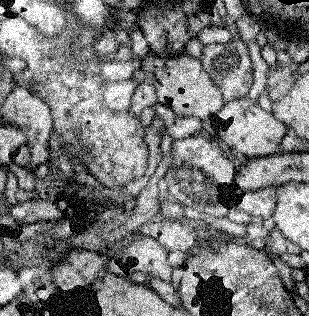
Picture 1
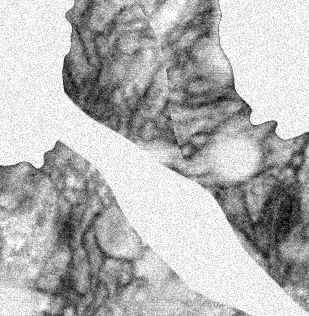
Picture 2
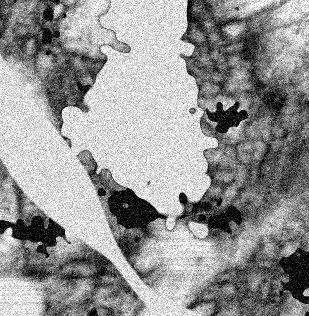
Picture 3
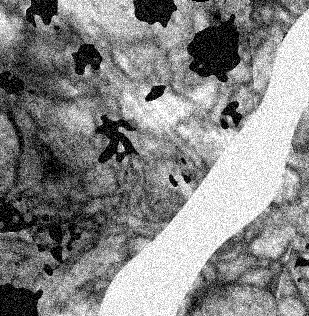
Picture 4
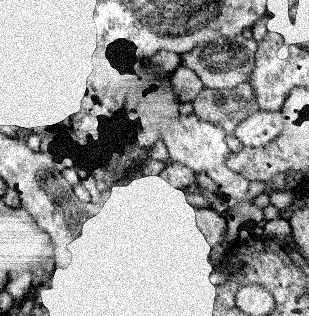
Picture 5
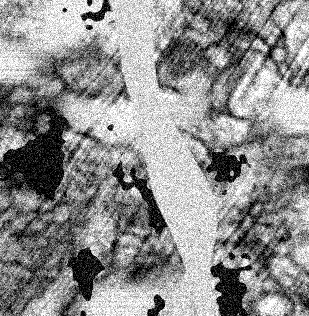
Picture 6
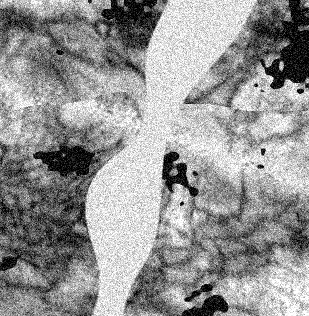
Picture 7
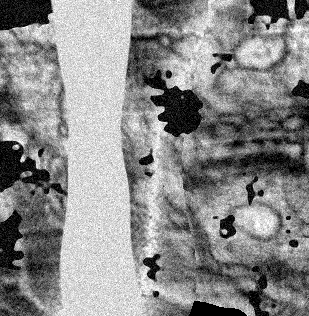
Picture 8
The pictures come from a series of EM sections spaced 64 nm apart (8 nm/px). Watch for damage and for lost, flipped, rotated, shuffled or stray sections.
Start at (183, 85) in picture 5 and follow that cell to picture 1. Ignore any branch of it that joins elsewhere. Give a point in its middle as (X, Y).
(165, 28)

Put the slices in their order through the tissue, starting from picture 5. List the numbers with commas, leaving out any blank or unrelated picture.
5, 8, 3, 2, 7, 6, 4, 1

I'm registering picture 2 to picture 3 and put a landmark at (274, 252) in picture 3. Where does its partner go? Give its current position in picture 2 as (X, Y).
(147, 45)

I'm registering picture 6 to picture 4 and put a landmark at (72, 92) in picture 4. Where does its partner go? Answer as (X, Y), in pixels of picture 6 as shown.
(11, 116)

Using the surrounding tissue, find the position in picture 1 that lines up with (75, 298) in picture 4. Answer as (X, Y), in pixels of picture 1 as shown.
(113, 288)

